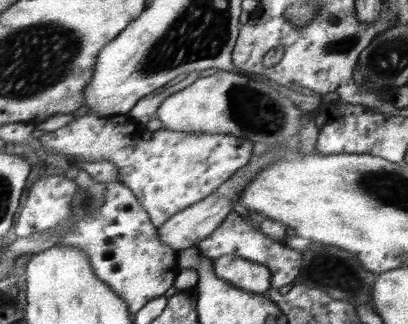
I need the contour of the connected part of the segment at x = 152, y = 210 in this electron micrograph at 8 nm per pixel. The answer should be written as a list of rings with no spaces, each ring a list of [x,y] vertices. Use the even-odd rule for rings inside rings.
[[[97,113],[84,115],[62,128],[44,133],[38,143],[48,153],[72,155],[90,163],[106,159],[118,165],[120,182],[131,188],[157,229],[172,215],[210,195],[238,168],[245,166],[257,149],[252,141],[232,134],[174,131],[164,127],[137,143],[136,136],[127,135],[126,127],[118,125],[122,121],[116,122],[114,125]]]

